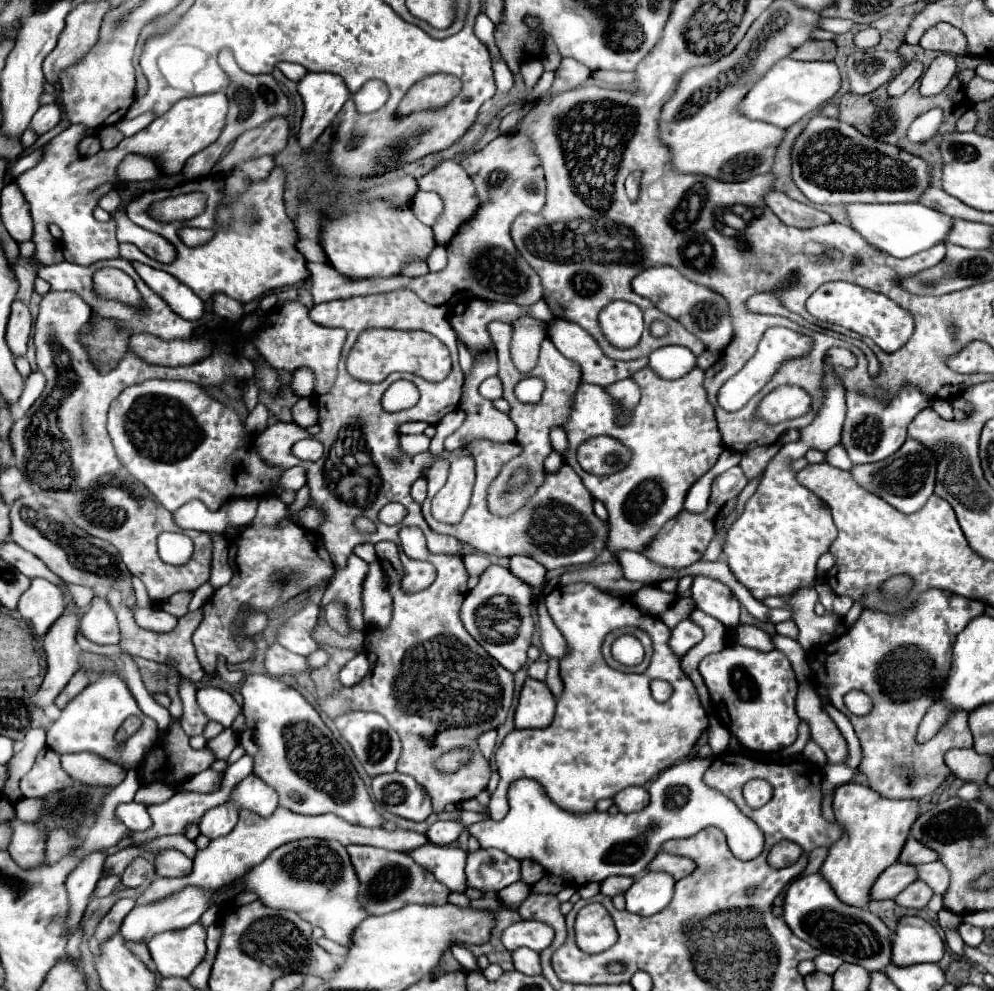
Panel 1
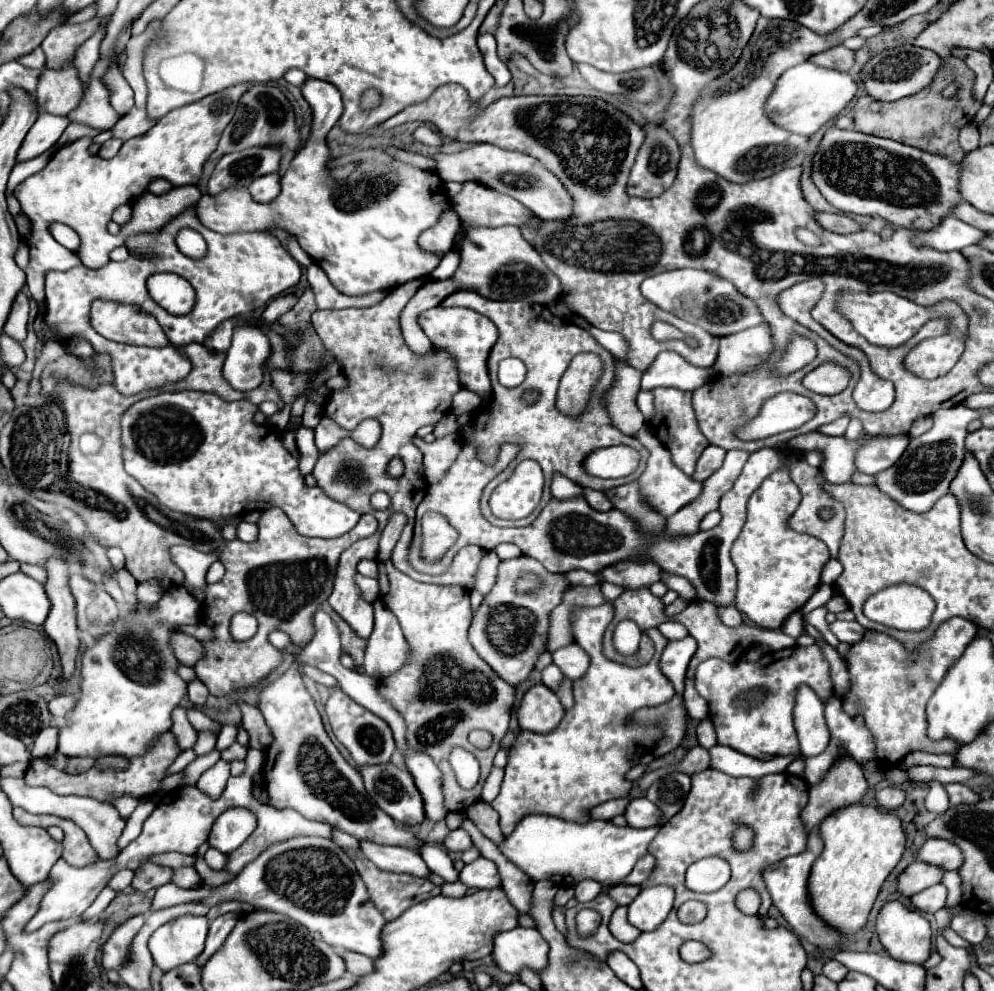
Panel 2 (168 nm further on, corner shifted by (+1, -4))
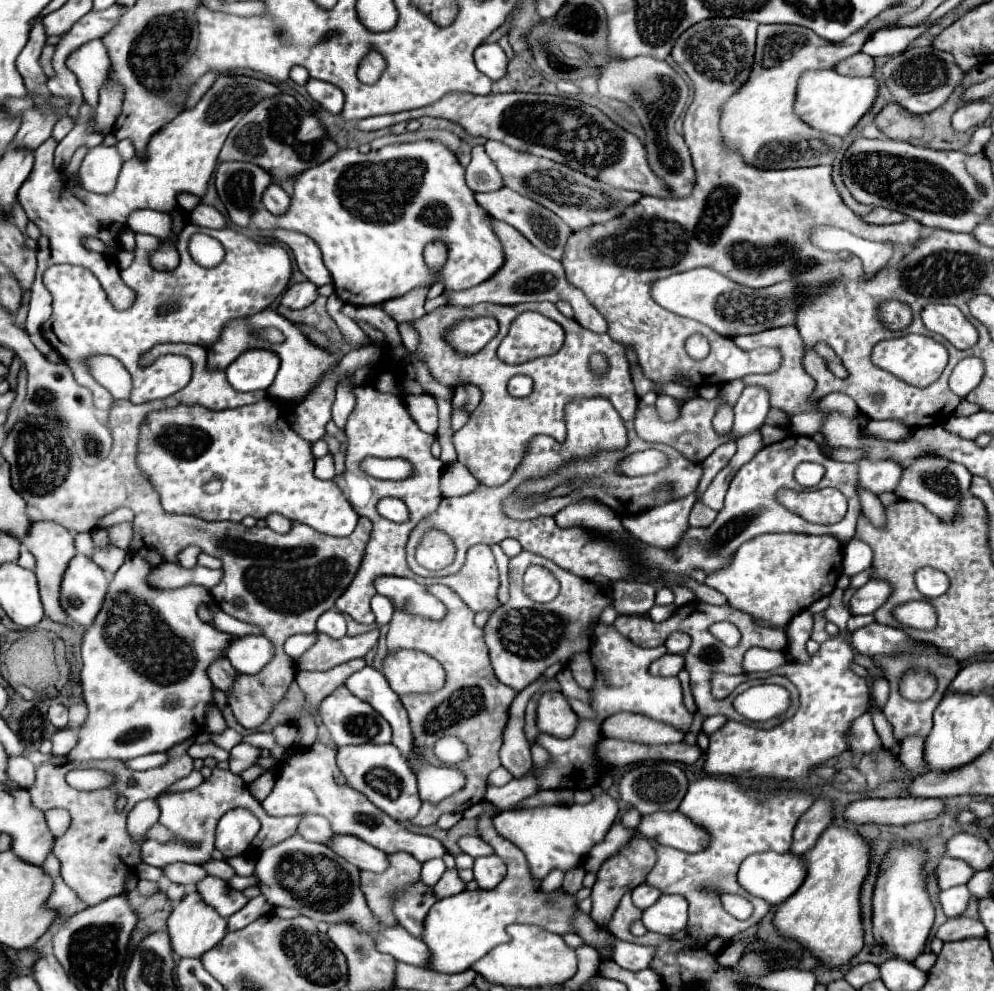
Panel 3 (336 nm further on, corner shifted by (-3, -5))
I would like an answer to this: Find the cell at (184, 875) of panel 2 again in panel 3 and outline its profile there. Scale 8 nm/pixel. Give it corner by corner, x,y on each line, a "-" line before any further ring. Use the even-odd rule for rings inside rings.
208,875
206,879
202,879
198,885
196,885
196,891
202,895
202,899
212,907
216,909
222,917
230,917
234,915
236,911
240,911
248,899
244,897
242,891
232,891
228,887
226,881
218,879
218,877
212,877

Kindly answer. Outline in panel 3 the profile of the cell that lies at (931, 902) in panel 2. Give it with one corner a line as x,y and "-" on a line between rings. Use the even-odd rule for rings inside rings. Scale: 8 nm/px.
966,885
952,887
952,889
946,889
940,893
940,901
942,901
946,917
956,917
956,915
964,913
970,899
972,899
972,893
968,891

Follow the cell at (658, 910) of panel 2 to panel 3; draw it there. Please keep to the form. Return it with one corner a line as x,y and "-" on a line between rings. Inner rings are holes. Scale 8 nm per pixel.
662,895
656,905
644,909
642,923
648,931
662,935
676,935
686,929
688,903
680,895

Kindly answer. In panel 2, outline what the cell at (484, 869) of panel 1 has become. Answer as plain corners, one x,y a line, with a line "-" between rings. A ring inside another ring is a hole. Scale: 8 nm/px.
482,856
462,868
460,882
476,890
492,890
502,886
502,880
498,878
496,862
490,862
488,858
482,858

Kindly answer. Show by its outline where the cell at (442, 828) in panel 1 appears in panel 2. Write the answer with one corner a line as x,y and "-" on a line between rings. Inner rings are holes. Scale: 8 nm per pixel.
458,828
458,830
452,830
446,840
442,842
446,850
454,850
454,852
464,852
466,848
470,848
472,844
472,838
470,834
464,830
464,828

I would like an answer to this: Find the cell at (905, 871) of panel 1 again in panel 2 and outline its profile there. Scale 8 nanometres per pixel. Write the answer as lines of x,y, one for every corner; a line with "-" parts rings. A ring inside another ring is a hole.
912,862
900,876
898,876
898,890
902,896
914,896
924,888
938,884
942,876
942,868
928,866
924,862

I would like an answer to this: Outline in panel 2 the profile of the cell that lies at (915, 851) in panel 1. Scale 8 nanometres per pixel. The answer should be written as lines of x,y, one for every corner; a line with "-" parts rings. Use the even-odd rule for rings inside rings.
930,838
926,840
920,850
916,852
916,858
920,862
932,864
932,866
942,866
946,870
956,870
962,864
962,852
958,846
940,840
940,838

